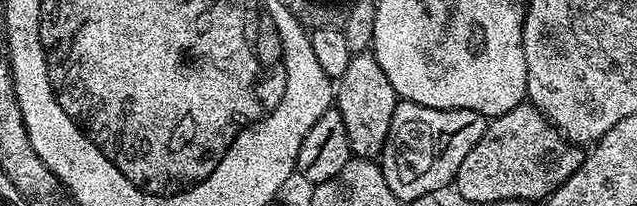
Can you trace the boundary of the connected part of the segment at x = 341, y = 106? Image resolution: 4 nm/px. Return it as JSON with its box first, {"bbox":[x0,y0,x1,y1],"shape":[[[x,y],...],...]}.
{"bbox":[335,52,398,160],"shape":[[[371,52],[353,55],[351,64],[347,64],[347,72],[336,79],[335,109],[343,116],[349,149],[356,157],[373,160],[380,155],[398,101],[395,88],[391,88],[391,80],[387,80],[387,72],[379,68],[375,55]]]}

